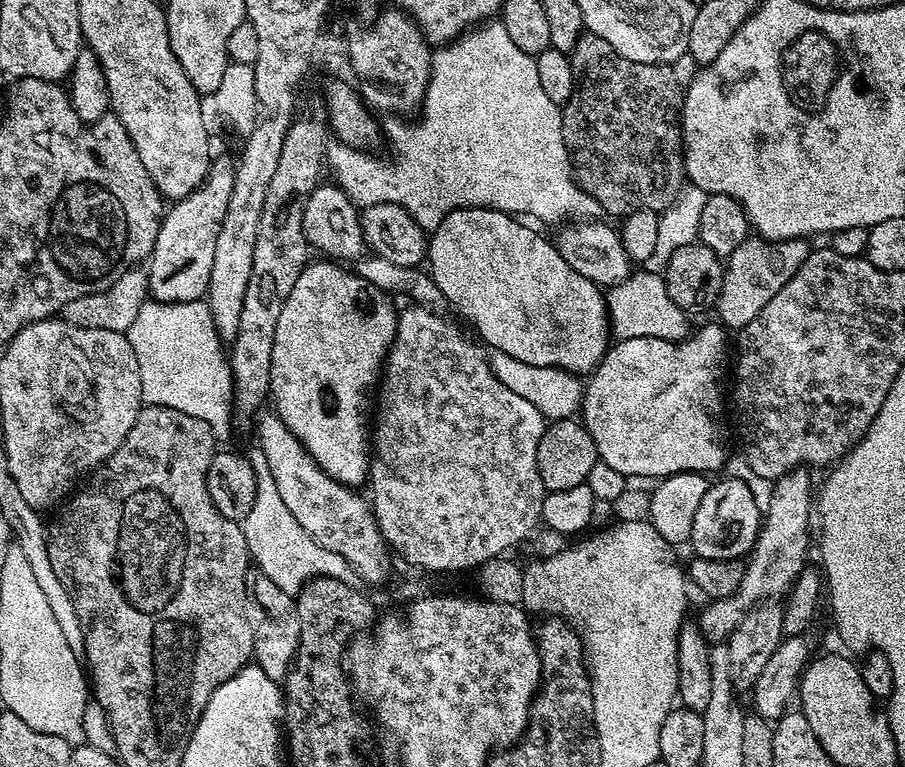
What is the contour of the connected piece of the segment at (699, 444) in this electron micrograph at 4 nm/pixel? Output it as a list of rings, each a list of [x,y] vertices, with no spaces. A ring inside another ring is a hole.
[[[711,323],[705,328],[698,329],[697,332],[695,329],[687,339],[678,342],[663,341],[662,338],[630,338],[629,340],[617,339],[609,347],[608,353],[600,359],[599,364],[583,385],[582,423],[584,429],[590,434],[590,438],[594,438],[594,446],[600,455],[599,463],[618,470],[618,474],[622,474],[625,478],[632,478],[632,476],[663,478],[679,472],[711,474],[710,472],[720,472],[725,467],[724,440],[720,437],[720,420],[715,416],[715,412],[720,408],[720,383],[724,380],[724,363],[728,360],[727,354],[724,353],[724,343],[727,342],[729,333],[719,323]]]

